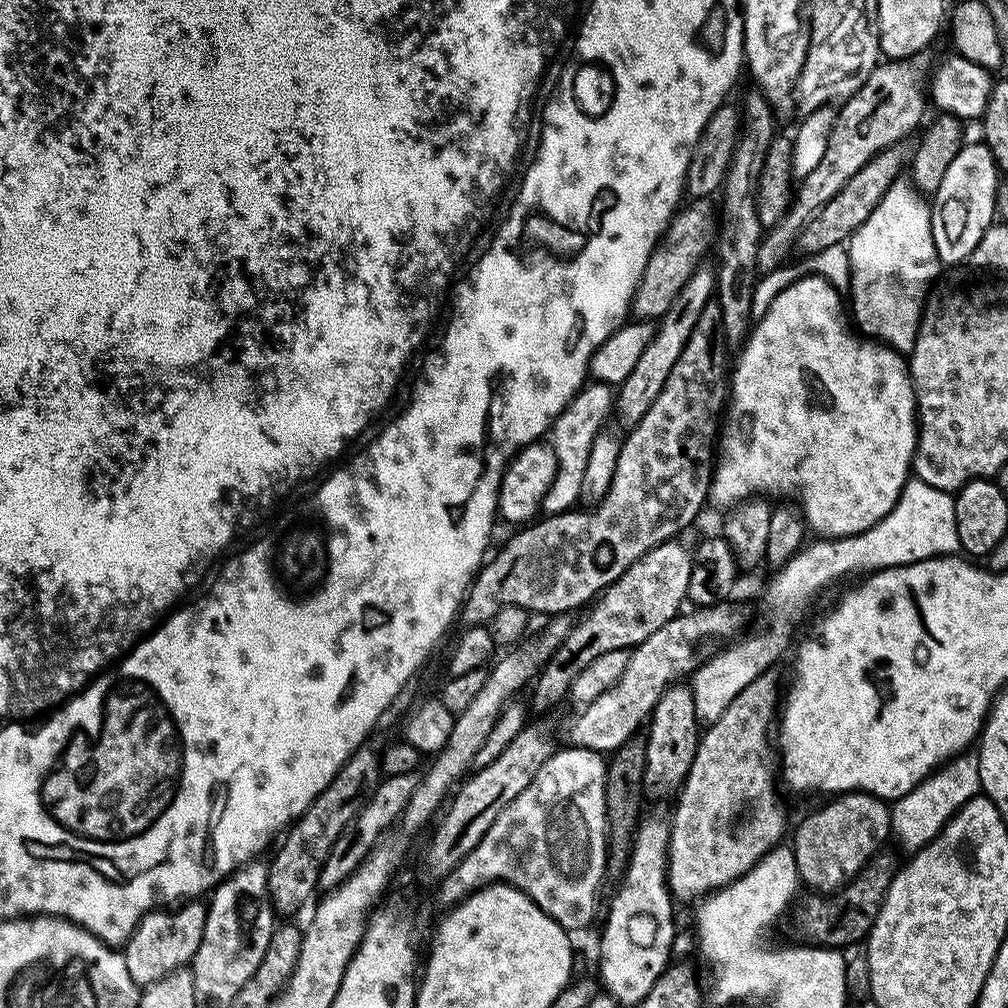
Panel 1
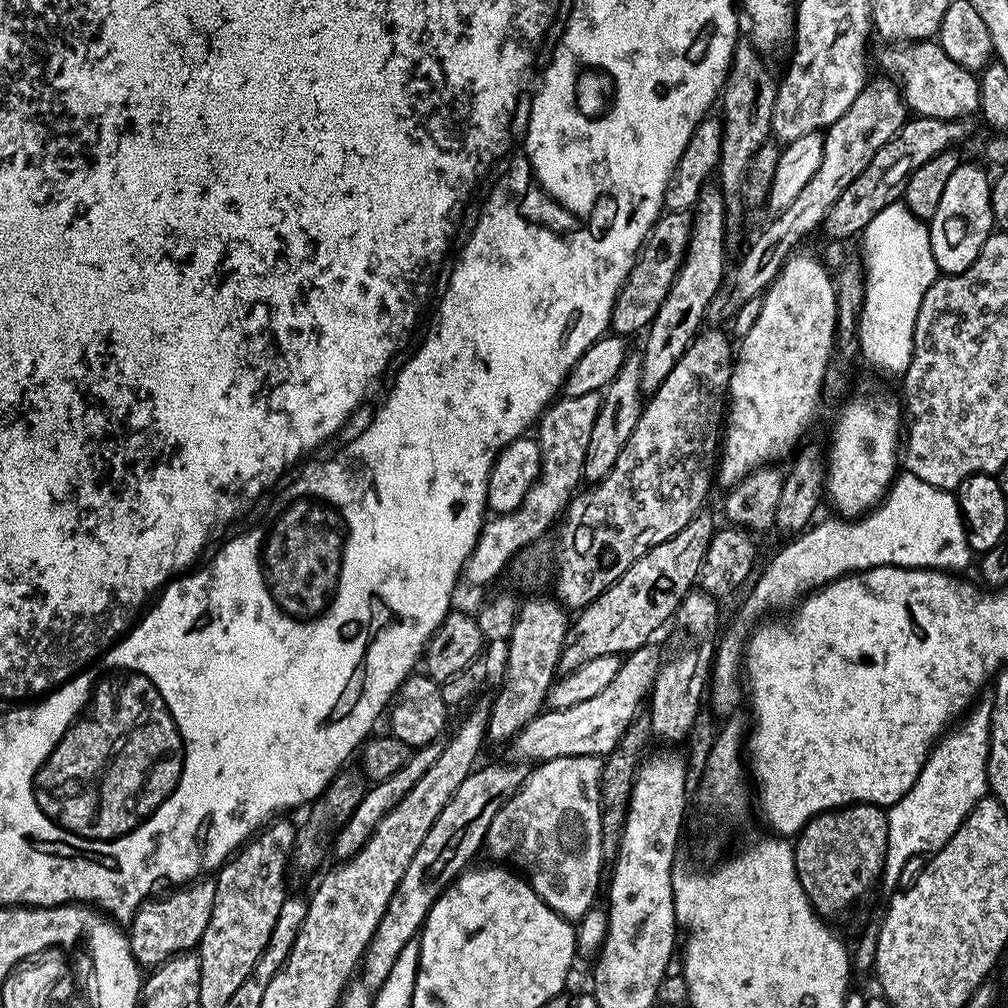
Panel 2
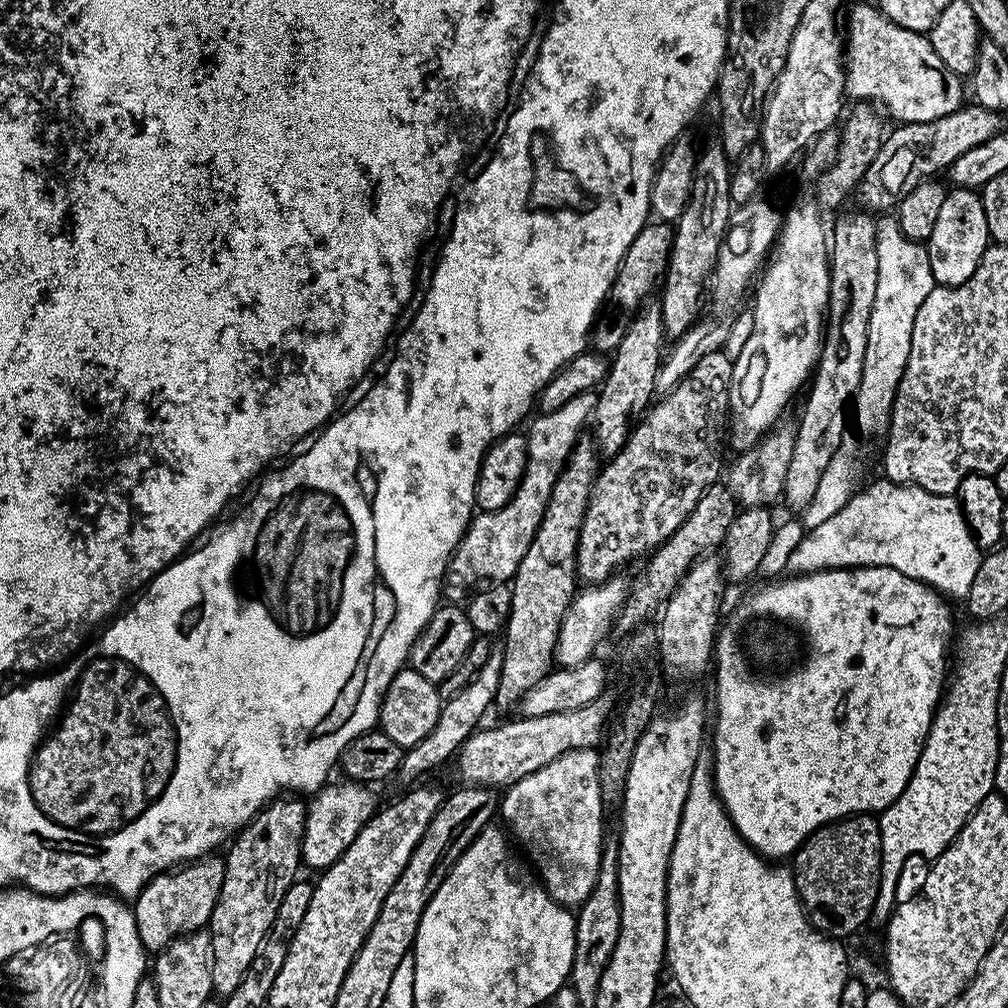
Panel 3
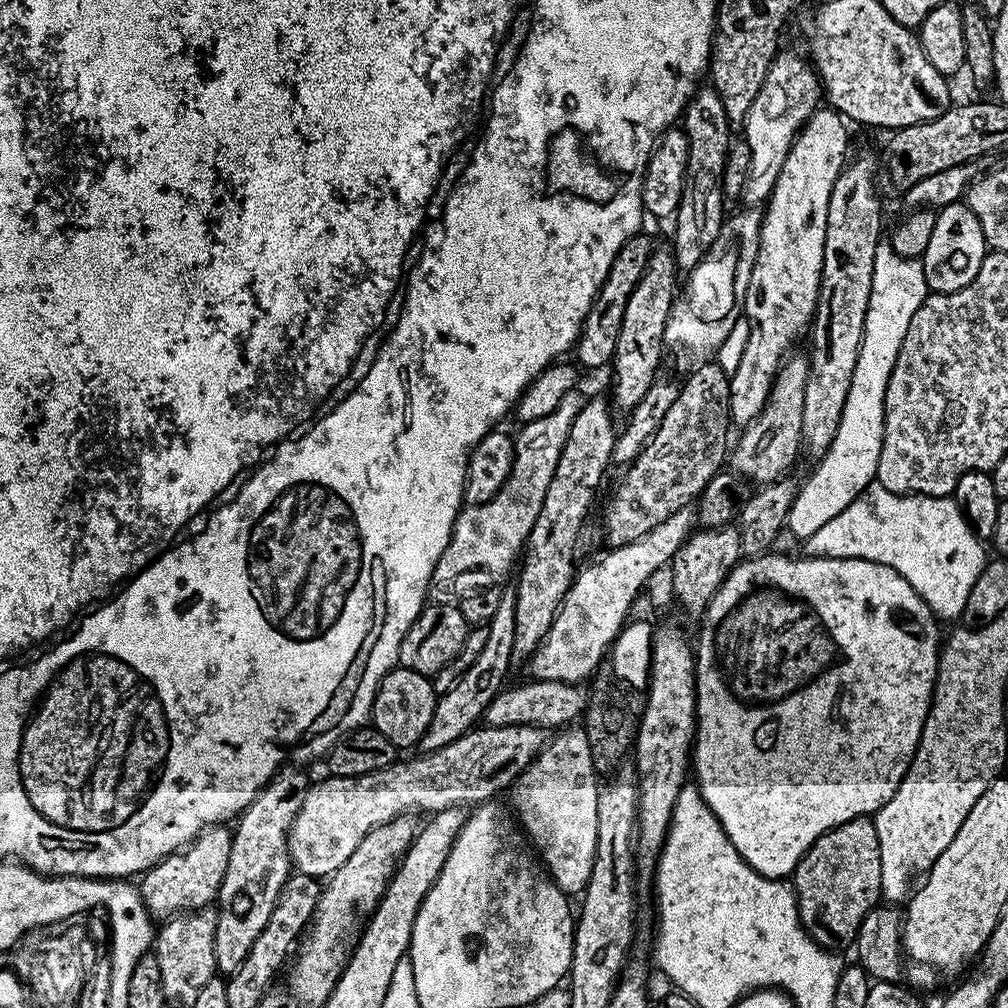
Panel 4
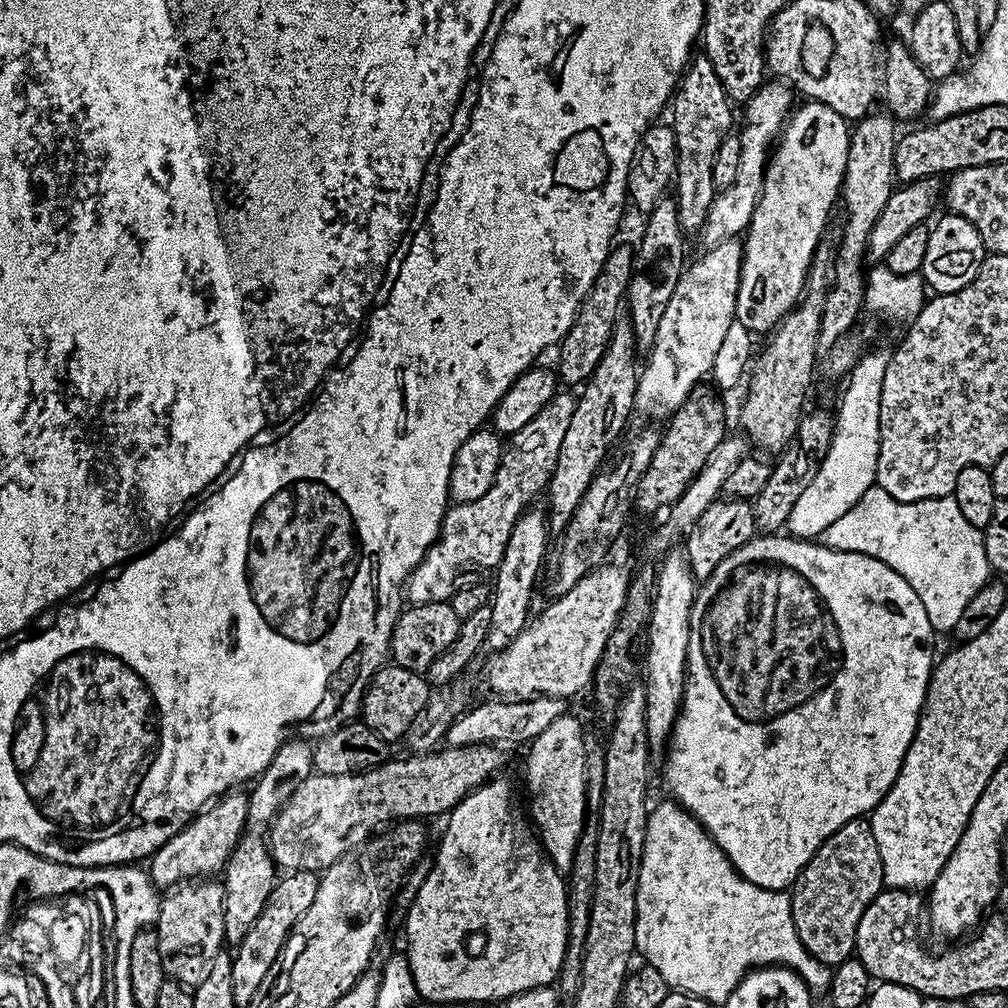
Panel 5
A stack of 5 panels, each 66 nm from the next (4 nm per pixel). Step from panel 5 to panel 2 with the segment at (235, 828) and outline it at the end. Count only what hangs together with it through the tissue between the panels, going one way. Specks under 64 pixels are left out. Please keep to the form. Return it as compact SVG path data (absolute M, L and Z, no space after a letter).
M197 878L187 886L177 887L169 896L149 898L141 904L126 928L128 945L136 963L145 969L157 968L179 952L191 952L206 934L210 914L214 910L216 881L212 878Z

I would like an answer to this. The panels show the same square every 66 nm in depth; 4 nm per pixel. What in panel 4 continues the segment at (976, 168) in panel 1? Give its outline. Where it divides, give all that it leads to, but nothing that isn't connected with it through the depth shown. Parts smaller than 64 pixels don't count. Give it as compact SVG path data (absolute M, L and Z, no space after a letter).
M967 203L947 204L936 212L934 235L922 257L926 282L932 292L957 292L978 274L986 255L982 226Z

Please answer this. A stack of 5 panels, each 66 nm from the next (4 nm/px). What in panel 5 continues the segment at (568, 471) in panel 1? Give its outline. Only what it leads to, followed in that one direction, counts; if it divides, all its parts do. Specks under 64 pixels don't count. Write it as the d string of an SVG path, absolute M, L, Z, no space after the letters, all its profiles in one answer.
M568 390L557 391L553 400L546 402L536 417L526 422L526 426L522 426L522 430L507 441L498 474L494 474L494 486L490 486L482 498L465 504L453 503L445 512L440 536L420 559L407 585L406 596L412 599L409 601L413 605L447 601L457 583L456 575L467 564L494 570L502 562L506 542L510 542L510 532L514 530L518 518L528 511L535 501L532 499L547 489L554 474L558 450L562 450L562 438L570 426L570 417L576 405L576 396L564 391Z

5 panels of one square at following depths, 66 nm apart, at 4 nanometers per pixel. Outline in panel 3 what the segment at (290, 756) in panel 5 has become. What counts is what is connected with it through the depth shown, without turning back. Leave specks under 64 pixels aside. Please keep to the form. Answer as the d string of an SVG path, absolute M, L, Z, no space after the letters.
M277 798L267 804L245 828L241 828L227 849L224 865L224 881L222 894L214 906L214 914L210 921L212 938L212 991L217 997L227 998L238 990L238 982L246 974L250 962L260 953L264 940L272 928L274 918L278 914L278 902L282 902L282 894L297 879L299 868L302 868L300 844L304 841L304 823L308 817L305 801L300 798Z

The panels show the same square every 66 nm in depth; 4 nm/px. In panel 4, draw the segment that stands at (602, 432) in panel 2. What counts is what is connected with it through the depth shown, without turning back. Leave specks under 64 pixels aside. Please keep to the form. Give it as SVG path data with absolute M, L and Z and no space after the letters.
M653 247L646 262L646 270L642 278L638 278L638 286L634 286L634 294L630 294L630 302L626 302L626 310L622 314L622 326L618 330L618 346L614 350L610 365L612 371L610 404L613 409L621 408L624 414L630 413L638 406L661 371L660 362L666 351L664 335L667 318L672 304L678 297L676 275L678 275L676 254L671 247Z

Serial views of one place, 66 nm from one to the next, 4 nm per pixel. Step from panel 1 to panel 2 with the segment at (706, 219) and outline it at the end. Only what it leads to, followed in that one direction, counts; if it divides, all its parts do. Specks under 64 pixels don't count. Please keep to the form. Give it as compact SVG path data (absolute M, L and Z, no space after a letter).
M665 211L654 222L644 245L640 247L636 263L632 265L624 287L616 295L610 325L615 335L632 338L635 332L643 333L652 323L654 314L658 314L658 306L662 306L662 302L666 302L666 294L670 294L672 280L682 266L691 233L692 217L687 211Z

